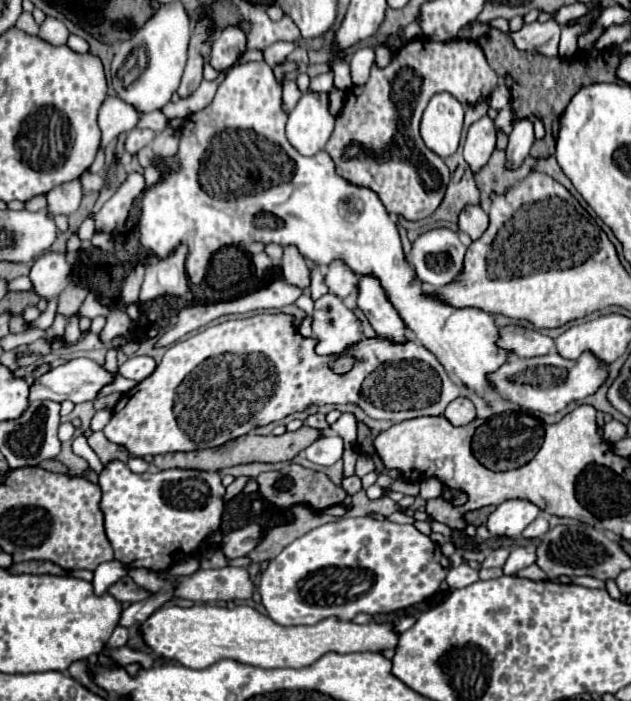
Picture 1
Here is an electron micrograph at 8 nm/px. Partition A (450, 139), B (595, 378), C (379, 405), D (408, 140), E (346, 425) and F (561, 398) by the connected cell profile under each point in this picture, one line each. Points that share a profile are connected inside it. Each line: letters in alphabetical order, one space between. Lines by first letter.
A
B F
C
D
E

